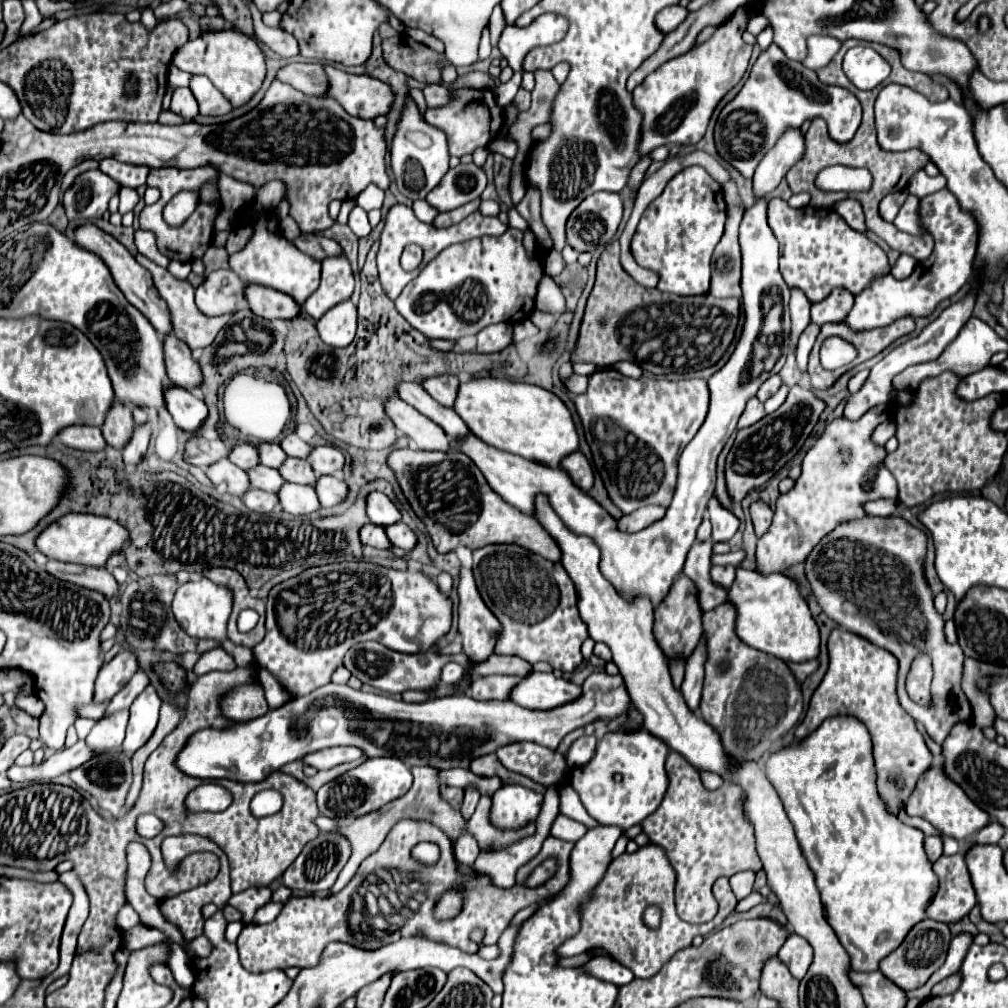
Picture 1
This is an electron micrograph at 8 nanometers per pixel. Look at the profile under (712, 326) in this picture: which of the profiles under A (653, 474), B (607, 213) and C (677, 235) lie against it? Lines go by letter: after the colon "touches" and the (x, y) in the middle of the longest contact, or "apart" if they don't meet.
A: touches (655, 376)
B: touches (606, 246)
C: touches (680, 294)

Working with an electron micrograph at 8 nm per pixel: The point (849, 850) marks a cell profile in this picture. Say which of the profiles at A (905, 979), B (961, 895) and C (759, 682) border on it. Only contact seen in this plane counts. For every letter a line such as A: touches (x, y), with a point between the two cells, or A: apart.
A: touches (899, 943)
B: touches (936, 890)
C: touches (767, 753)

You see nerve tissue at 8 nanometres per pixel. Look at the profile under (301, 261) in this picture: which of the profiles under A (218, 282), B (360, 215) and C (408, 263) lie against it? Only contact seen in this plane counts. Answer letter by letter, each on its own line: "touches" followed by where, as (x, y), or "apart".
A: touches (237, 275)
B: apart
C: apart

